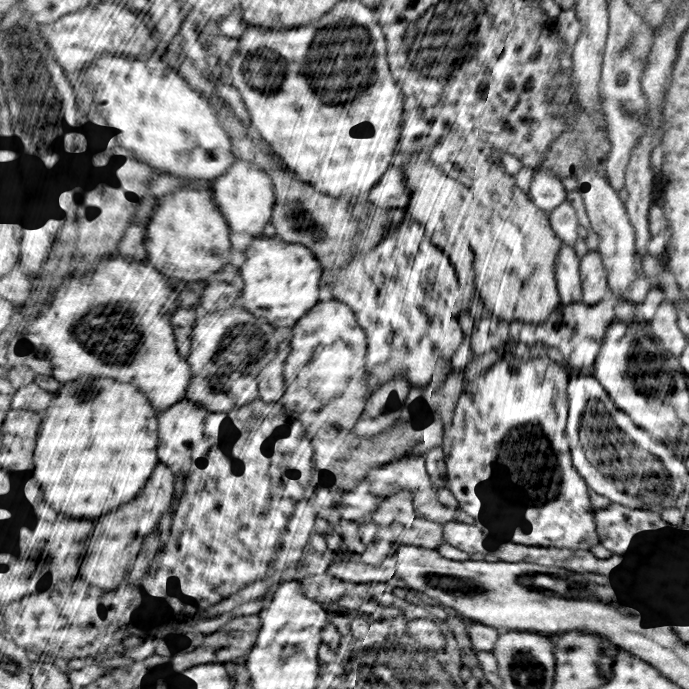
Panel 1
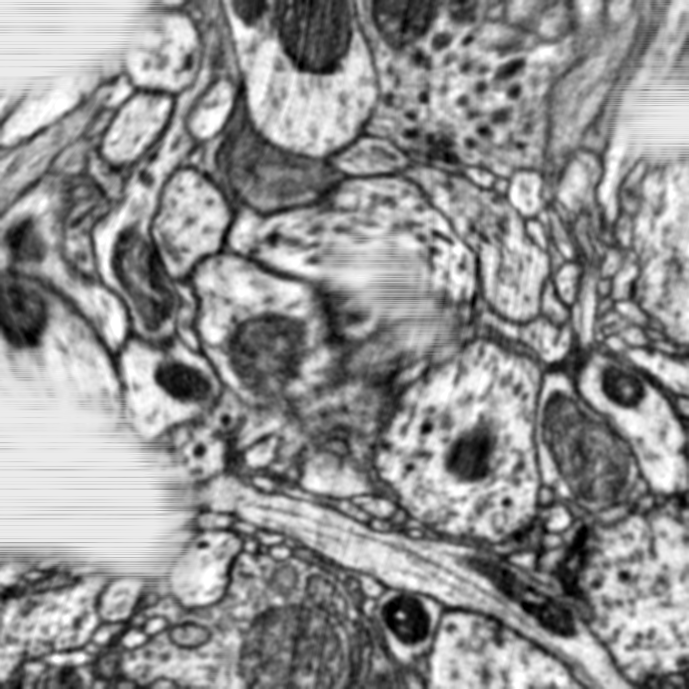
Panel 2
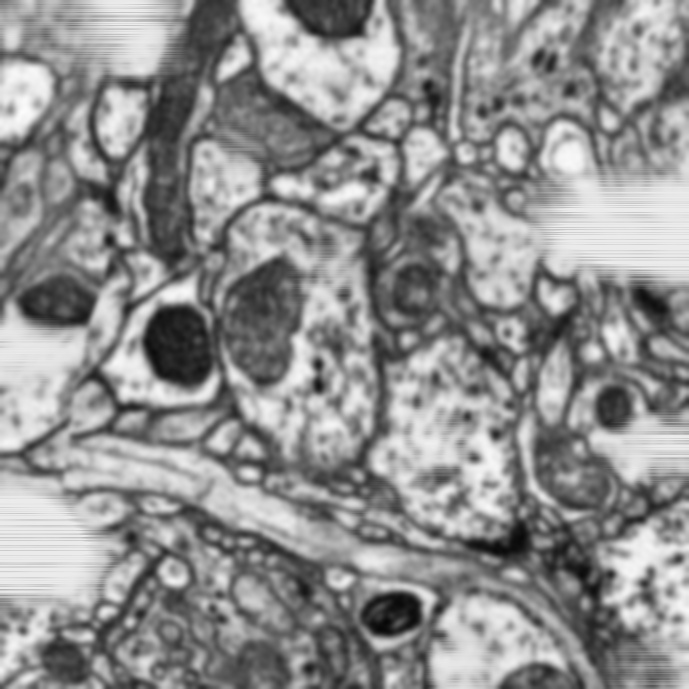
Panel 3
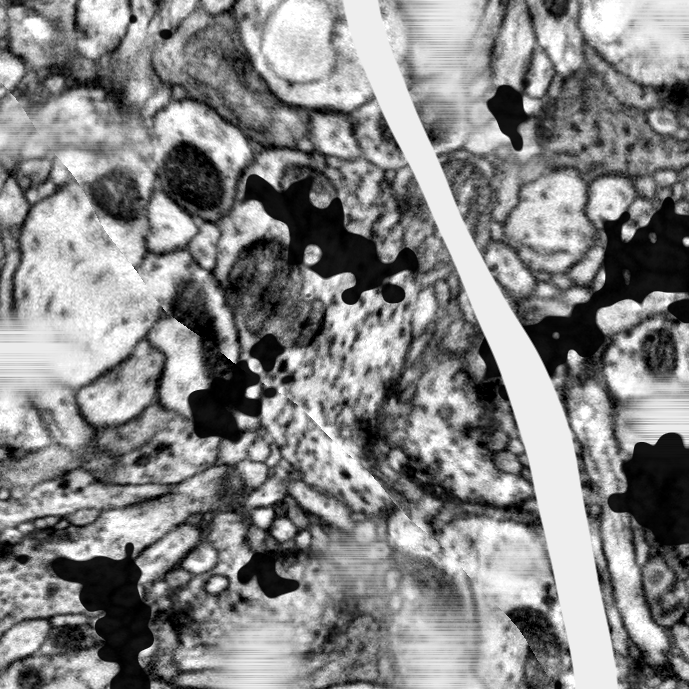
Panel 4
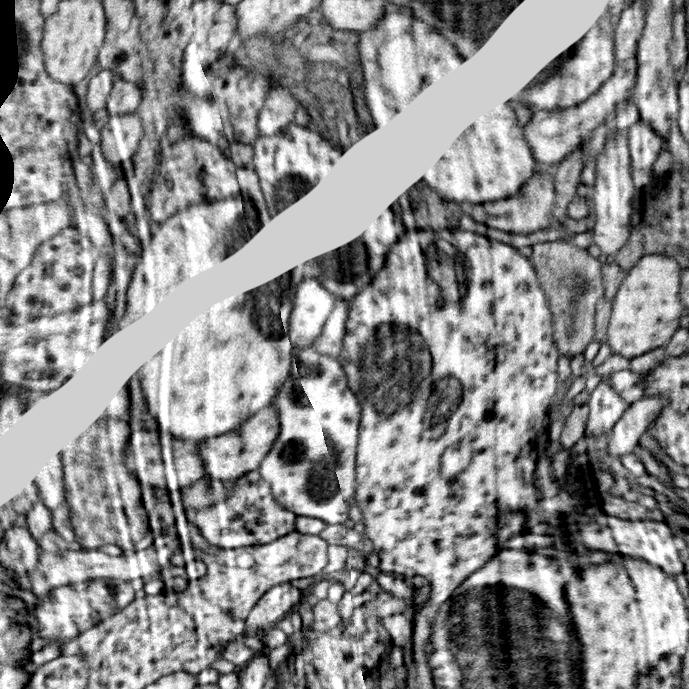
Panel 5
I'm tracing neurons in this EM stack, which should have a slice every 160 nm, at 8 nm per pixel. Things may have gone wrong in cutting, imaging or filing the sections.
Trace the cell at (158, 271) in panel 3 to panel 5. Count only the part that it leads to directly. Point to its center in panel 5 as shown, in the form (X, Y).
(314, 304)

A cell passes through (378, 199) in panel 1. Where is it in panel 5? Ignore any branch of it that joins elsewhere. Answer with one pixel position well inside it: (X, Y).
(555, 135)

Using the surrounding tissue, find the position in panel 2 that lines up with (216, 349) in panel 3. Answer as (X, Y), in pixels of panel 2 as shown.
(223, 391)

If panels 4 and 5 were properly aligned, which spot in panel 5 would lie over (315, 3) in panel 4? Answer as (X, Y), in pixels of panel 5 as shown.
(418, 40)

